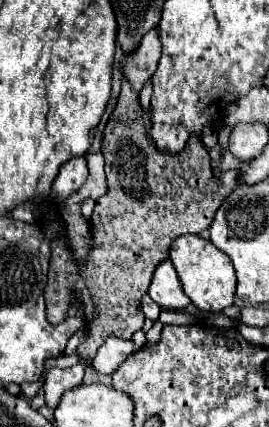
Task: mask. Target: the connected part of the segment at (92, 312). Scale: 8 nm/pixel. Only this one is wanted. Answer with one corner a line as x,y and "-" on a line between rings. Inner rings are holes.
122,82
122,92
120,92
120,98
118,98
118,104
116,104
116,108
114,108
114,112
112,112
112,116
110,116
110,120
108,120
106,128
104,128
102,154
104,154
104,158
106,158
106,180
108,180
108,192
106,192
106,194
96,202
94,214
92,214
92,218
90,218
92,244
90,244
90,250
88,250
88,258
86,258
86,260
78,260
78,258
74,256
72,246
70,246
70,238
68,238
68,232
66,232
66,226
62,226
62,232
60,232
60,234
56,234
56,236
52,238
52,242
50,242
50,250
52,250
52,256
50,256
50,272
48,272
48,284
46,284
46,288
44,288
46,312
48,312
48,322
50,322
50,324
60,324
60,322
64,322
64,318
66,318
66,314
68,314
70,306
74,304
74,300
78,300
78,302
80,302
82,312
84,312
84,326
88,326
88,334
86,334
84,342
78,346
76,354
78,354
80,358
86,358
86,360
94,360
94,356
96,356
98,348
106,342
106,338
116,336
116,338
120,338
120,340
130,340
130,338
132,338
132,334
134,334
136,330
140,330
140,328
142,328
142,324
144,324
144,314
142,314
142,310
140,310
140,298
146,294
146,290
148,290
148,286
150,286
150,280
152,280
154,268
156,268
162,260
168,260
168,248
170,248
172,240
174,240
174,238
178,238
178,236
184,236
184,234
202,234
204,230
208,230
208,228
210,228
210,224
212,224
212,218
214,218
216,210
220,208
220,204
228,198
228,194
232,192
232,188
240,184
240,180
238,180
239,174
234,169
229,171
217,170
219,172
219,177
214,178
214,170
212,170
212,164
210,164
210,154
208,154
208,150
204,148
204,144
202,144
202,140
200,140
200,138
194,138
194,136
192,136
192,138
188,140
188,146
184,148
184,152
180,152
180,154
176,154
176,156
160,154
160,152
156,150
154,142
150,140
150,118
148,118
148,114
144,114
144,112
140,110
138,94
128,86
128,82

